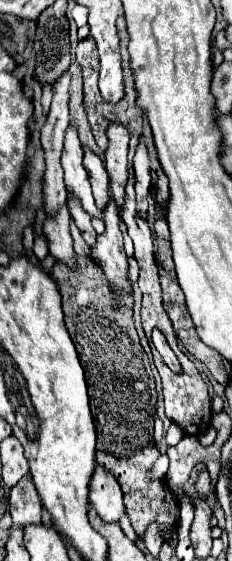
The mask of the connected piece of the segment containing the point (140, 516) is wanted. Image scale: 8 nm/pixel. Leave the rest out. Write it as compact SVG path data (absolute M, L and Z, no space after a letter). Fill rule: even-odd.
M77 257L75 271L63 263L55 263L51 277L59 287L65 325L77 347L89 385L89 401L97 427L97 465L109 467L119 481L127 517L141 539L151 523L159 527L161 535L175 531L179 527L179 499L167 489L165 477L147 479L161 455L153 441L157 393L147 355L133 327L133 297L127 297L125 307L115 311L105 273L89 257Z

